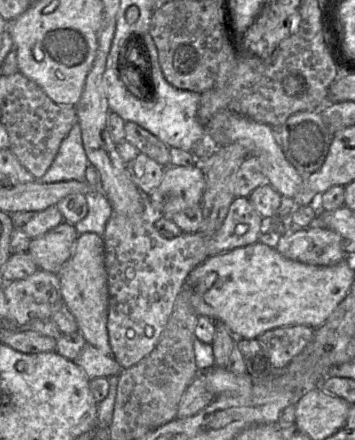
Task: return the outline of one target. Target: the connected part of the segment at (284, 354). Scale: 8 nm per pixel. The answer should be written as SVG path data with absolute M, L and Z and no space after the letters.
M307 325L280 327L266 331L257 339L273 368L282 369L303 351L312 340L314 330Z

